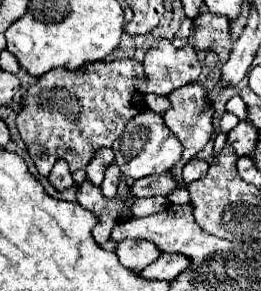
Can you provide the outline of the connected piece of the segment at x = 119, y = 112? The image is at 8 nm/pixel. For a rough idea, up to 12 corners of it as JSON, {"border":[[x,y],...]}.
{"border":[[143,65],[53,69],[21,95],[17,129],[41,177],[111,147]]}

